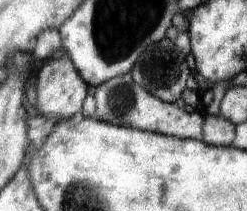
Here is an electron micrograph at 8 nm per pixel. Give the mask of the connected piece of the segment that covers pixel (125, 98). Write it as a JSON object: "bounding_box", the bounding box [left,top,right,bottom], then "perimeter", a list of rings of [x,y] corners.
{"bounding_box":[94,72,204,140],"perimeter":[[[129,72],[97,85],[94,98],[96,102],[94,118],[106,123],[174,136],[183,140],[202,140],[201,128],[204,126],[201,112],[187,114],[181,108],[177,108],[175,103],[167,104],[167,101],[157,98],[156,95],[145,90],[145,87],[139,86]]]}

